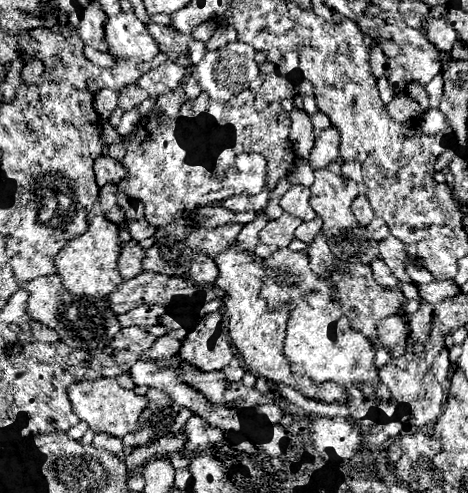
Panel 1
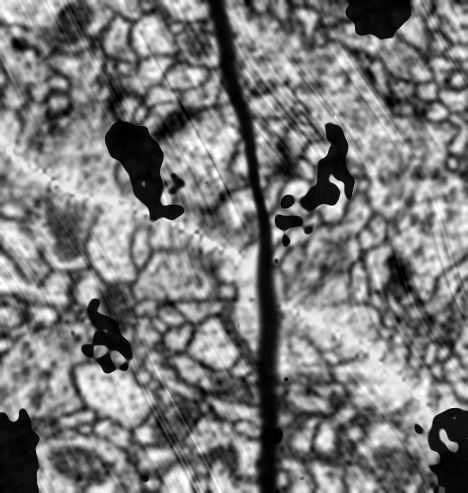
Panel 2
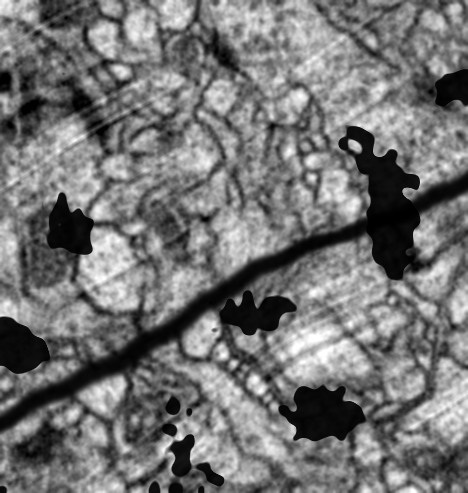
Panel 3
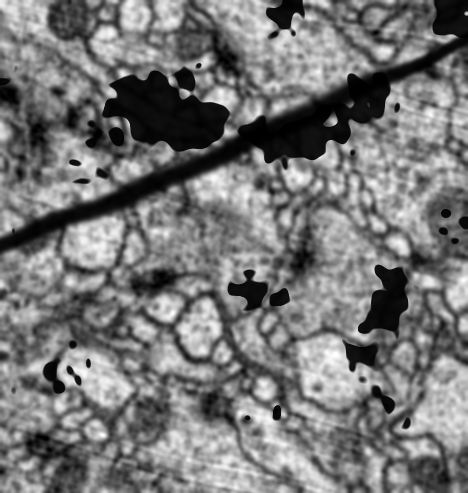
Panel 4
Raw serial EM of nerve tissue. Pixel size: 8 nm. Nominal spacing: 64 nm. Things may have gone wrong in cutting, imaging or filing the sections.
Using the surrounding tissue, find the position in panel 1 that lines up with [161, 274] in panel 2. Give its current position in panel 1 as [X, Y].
[154, 285]

